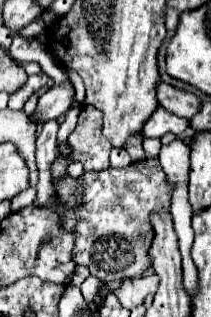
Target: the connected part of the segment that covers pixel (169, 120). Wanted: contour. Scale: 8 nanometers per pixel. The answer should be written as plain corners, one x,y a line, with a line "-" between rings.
159,106
155,110
155,114
145,122
143,136
145,138
161,138
167,132
173,132
175,136
179,136
187,128
189,128
189,120
187,118
179,118
179,116
171,114
169,110
165,110
163,106

